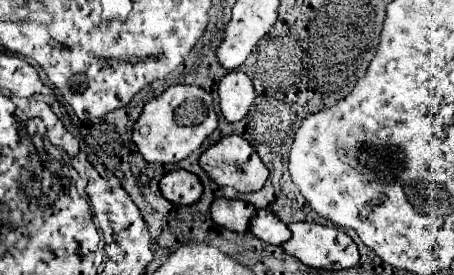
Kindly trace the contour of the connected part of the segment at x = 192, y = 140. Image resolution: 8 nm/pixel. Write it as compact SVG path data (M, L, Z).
M176 84L152 98L132 128L132 140L146 162L180 162L188 158L216 130L218 116L212 96L188 84Z

